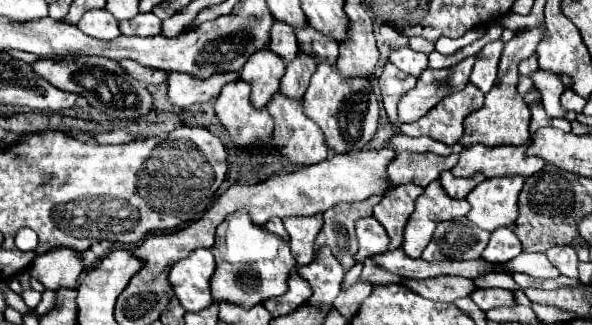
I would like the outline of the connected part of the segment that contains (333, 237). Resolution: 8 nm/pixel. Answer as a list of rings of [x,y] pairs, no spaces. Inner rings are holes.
[[[370,197],[366,201],[356,201],[356,203],[338,203],[336,207],[328,209],[324,213],[324,227],[318,233],[316,247],[314,251],[320,251],[322,247],[330,247],[334,255],[338,255],[338,261],[346,271],[350,271],[356,265],[354,255],[358,253],[358,237],[356,237],[356,227],[354,223],[360,217],[372,215],[372,207],[380,201],[382,197]]]

